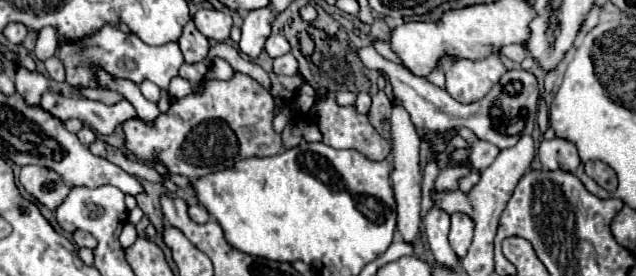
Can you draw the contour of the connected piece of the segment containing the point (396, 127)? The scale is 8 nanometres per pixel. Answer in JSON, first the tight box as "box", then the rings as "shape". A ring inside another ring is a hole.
{"box":[391,106,423,256],"shape":[[[393,106],[391,112],[391,138],[393,138],[393,172],[391,172],[391,184],[395,190],[397,200],[397,230],[405,242],[413,242],[417,246],[415,254],[419,256],[423,252],[423,240],[417,238],[417,230],[421,228],[421,216],[419,216],[419,202],[421,202],[421,170],[419,170],[419,136],[415,132],[415,126],[405,114],[403,106]]]}

